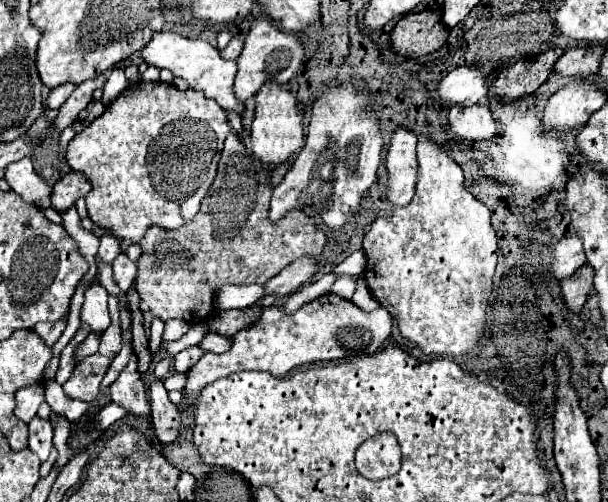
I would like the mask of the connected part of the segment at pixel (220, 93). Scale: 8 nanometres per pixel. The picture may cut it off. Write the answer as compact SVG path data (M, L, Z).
M159 31L159 33L153 33L149 43L145 43L145 47L141 49L141 57L147 65L153 65L157 69L169 69L173 75L187 79L191 89L203 91L207 97L215 99L225 111L235 111L239 115L243 113L245 105L237 101L233 95L233 79L237 73L237 65L235 61L221 59L219 51L211 47L207 41L193 41L179 33Z

